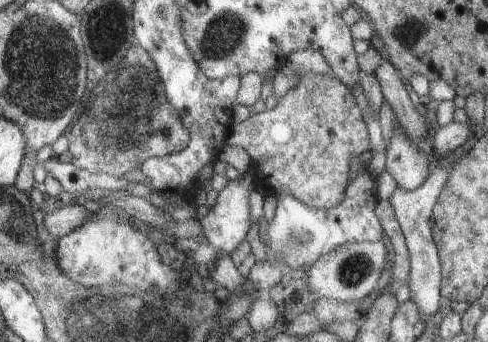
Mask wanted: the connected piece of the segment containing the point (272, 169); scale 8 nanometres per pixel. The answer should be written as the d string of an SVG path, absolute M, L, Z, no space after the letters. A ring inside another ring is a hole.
M298 70L295 73L295 86L278 98L273 108L233 123L226 144L242 146L250 154L255 166L257 188L262 187L275 195L285 191L313 208L332 209L345 198L350 178L350 160L370 150L370 134L354 94L339 77L327 73L300 73Z

